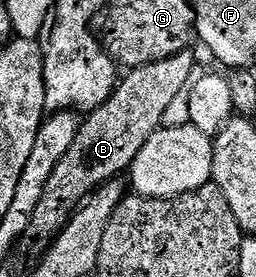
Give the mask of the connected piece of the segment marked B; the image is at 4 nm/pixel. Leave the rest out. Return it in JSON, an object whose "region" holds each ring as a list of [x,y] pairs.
{"region":[[[188,50],[175,53],[175,57],[167,57],[163,61],[132,68],[126,74],[129,76],[118,82],[111,98],[84,116],[71,149],[63,153],[63,161],[59,161],[59,165],[55,165],[55,173],[47,177],[43,197],[39,197],[39,205],[35,205],[35,213],[31,217],[28,238],[38,239],[42,245],[52,243],[68,225],[82,201],[110,179],[118,178],[122,174],[120,171],[128,172],[132,168],[135,157],[139,157],[139,149],[143,149],[153,134],[161,130],[167,105],[171,105],[171,101],[175,101],[175,97],[190,86],[193,70],[197,67],[193,54],[192,50]]]}

